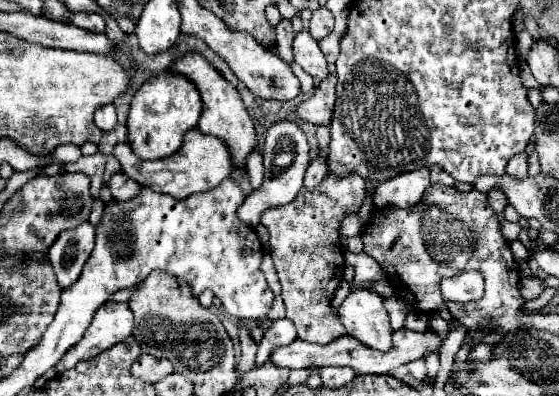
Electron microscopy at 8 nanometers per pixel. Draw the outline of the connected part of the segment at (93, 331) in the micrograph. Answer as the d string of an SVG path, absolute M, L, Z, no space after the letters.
M107 302L99 308L93 316L91 326L87 328L85 336L59 360L55 372L61 374L65 370L75 368L83 360L91 360L105 348L115 346L117 342L131 336L133 330L133 312L127 304Z

